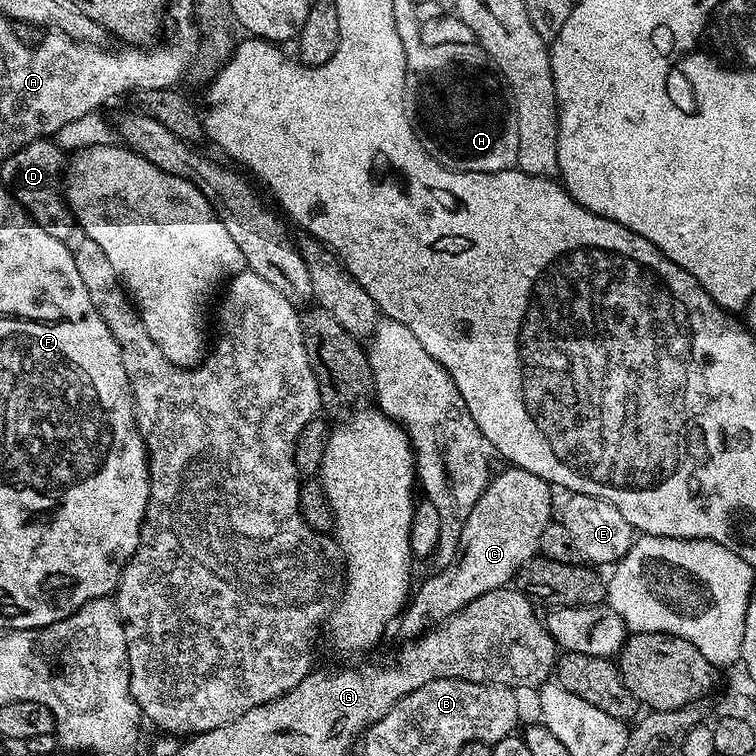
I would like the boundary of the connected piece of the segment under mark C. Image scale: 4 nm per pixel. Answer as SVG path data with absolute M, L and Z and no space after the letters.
M511 466L505 467L505 472L500 472L489 479L484 487L484 493L474 502L470 510L470 518L466 518L466 526L462 526L462 538L458 542L456 556L450 566L436 570L433 576L428 576L419 584L411 595L405 609L398 617L400 632L405 641L414 640L417 636L424 635L429 628L437 622L450 618L458 610L462 610L474 598L482 598L482 594L490 594L490 590L498 590L511 585L516 579L522 566L526 562L537 559L542 548L544 531L553 519L552 492L553 485L546 483L538 474L530 474L530 470L522 470Z

